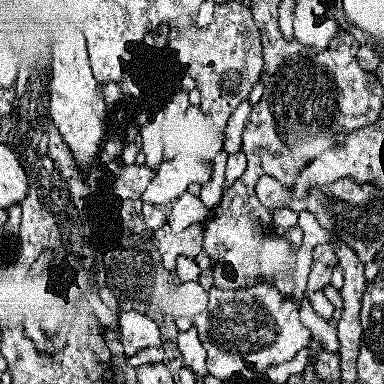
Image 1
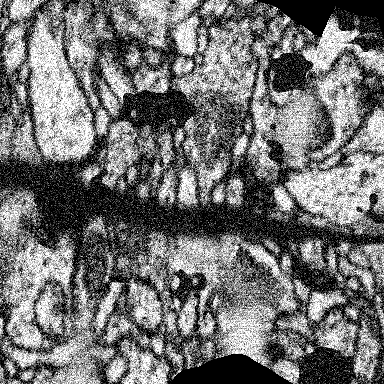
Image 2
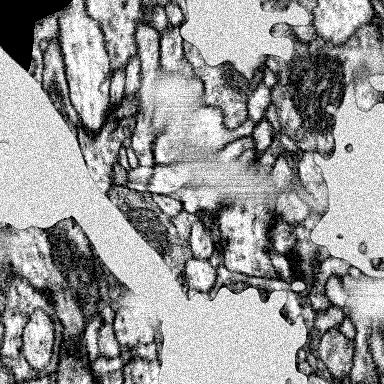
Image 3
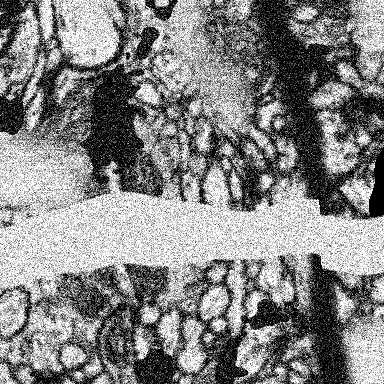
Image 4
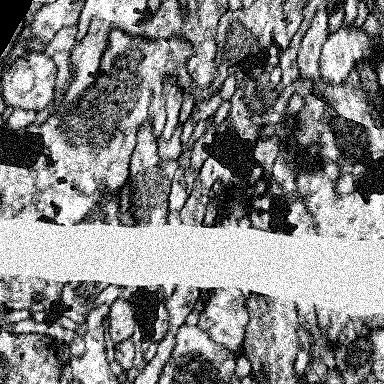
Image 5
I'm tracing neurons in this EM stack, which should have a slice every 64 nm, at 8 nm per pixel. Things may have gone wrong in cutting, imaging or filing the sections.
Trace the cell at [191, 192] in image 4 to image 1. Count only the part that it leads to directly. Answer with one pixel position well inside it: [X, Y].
[154, 219]

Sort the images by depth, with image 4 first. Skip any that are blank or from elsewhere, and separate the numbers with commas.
4, 5, 2, 3, 1

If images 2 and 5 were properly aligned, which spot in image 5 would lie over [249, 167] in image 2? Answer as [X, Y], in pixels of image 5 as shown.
[293, 127]

